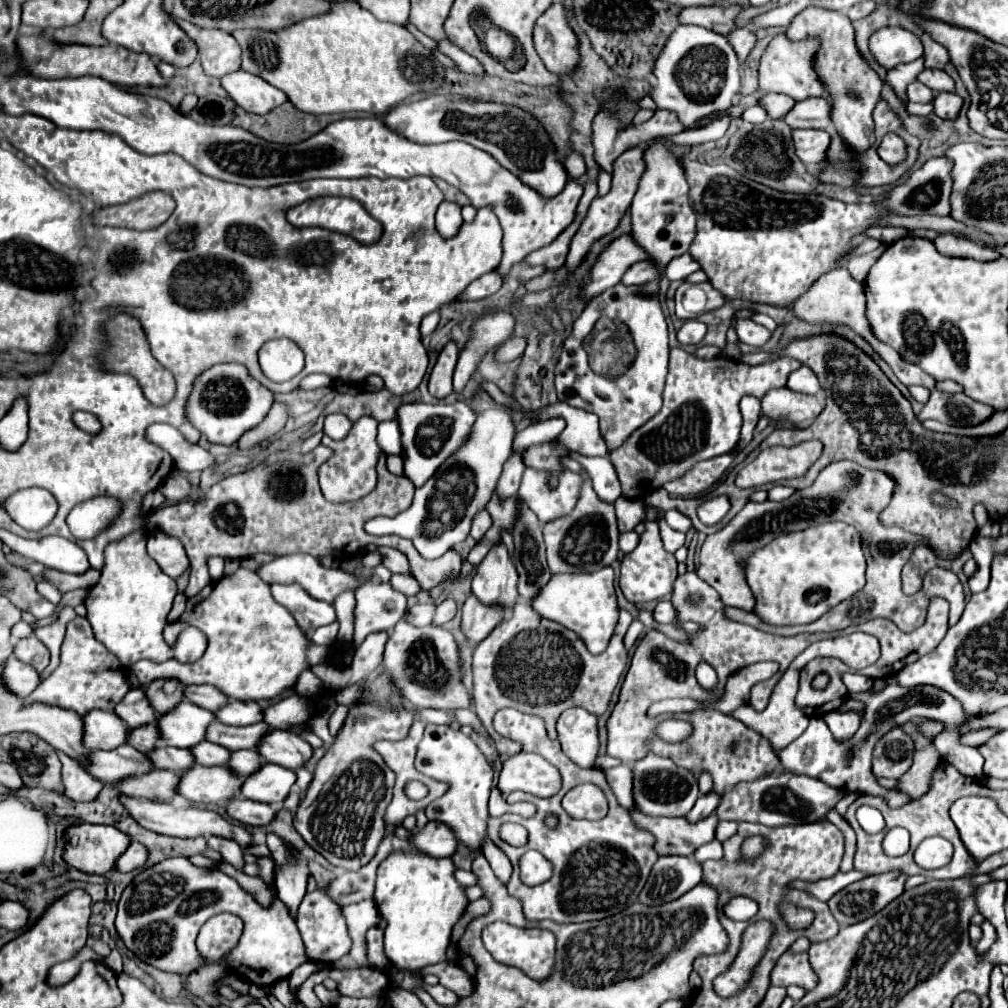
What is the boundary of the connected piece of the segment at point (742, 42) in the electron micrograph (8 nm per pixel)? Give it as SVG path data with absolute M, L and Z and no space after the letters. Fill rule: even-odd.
M736 28L729 35L727 41L732 45L741 63L745 63L751 50L756 44L756 34L747 28Z

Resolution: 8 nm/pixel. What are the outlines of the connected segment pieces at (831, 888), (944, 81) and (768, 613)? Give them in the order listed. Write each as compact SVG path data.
M849 871L849 873L835 873L829 879L821 879L813 885L805 885L805 889L809 889L809 893L813 893L819 901L829 901L837 891L841 891L843 887L847 887L849 883L857 881L865 877L865 873L857 873L857 871Z
M923 69L923 71L917 75L917 81L921 81L923 85L927 85L929 89L933 89L935 93L953 91L953 89L955 89L953 79L951 79L945 71L941 71L941 69Z
M825 523L821 527L811 527L811 529L805 529L805 531L799 531L799 533L787 533L787 535L781 535L777 537L775 541L771 541L769 545L765 545L763 549L759 549L757 553L753 553L753 559L747 561L747 583L755 595L755 609L753 613L763 621L763 623L769 623L769 625L807 625L807 623L813 623L815 619L819 619L821 615L825 615L831 607L839 605L841 601L849 599L851 595L855 595L859 589L863 589L865 585L865 557L861 553L861 543L859 543L859 533L851 527L851 525L843 525L843 523Z

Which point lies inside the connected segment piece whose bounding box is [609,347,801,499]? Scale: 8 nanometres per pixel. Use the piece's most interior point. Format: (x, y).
(700, 414)

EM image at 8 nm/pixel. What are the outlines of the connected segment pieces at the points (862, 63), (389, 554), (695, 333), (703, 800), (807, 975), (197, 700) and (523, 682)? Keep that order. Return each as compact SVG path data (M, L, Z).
M807 7L803 9L787 27L785 35L791 41L805 41L811 37L817 37L821 41L821 47L817 51L815 73L819 75L819 81L825 85L831 101L831 121L835 129L849 141L849 145L855 145L855 149L865 149L865 145L873 143L873 119L871 111L881 97L881 79L877 73L867 65L867 61L859 55L855 47L855 33L853 25L847 15L823 7Z
M377 547L377 551L381 553L381 559L383 559L383 565L391 571L391 573L409 573L409 563L407 563L407 557L393 549L393 547Z
M689 319L689 321L685 321L683 327L677 331L677 339L679 339L681 345L697 345L697 343L701 343L705 331L707 331L707 327L705 327L701 321Z
M713 789L711 793L699 795L699 799L697 799L695 807L693 807L693 809L687 813L689 821L699 821L699 819L703 819L703 817L711 815L711 813L715 811L717 803L719 803L719 795L717 795L717 791L715 791L715 789Z
M785 953L771 971L771 985L799 985L805 991L817 985L817 977L809 965L807 953Z
M187 685L185 699L189 699L195 705L201 705L201 709L209 709L209 711L217 711L221 705L227 703L227 697L211 685Z
M525 599L515 603L509 617L497 625L473 653L475 713L503 759L521 751L521 745L515 741L503 741L503 737L495 733L493 715L499 709L513 707L521 713L545 719L551 739L557 739L557 717L569 707L583 707L595 715L605 713L611 693L627 667L628 653L623 637L631 621L631 613L621 609L607 649L599 655L591 655L577 633L555 621L539 617Z

